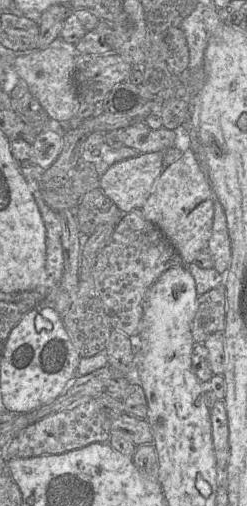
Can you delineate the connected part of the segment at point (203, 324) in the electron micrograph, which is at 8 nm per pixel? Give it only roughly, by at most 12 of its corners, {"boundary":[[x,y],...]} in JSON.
{"boundary":[[223,283],[198,297],[191,323],[195,344],[223,332]]}

